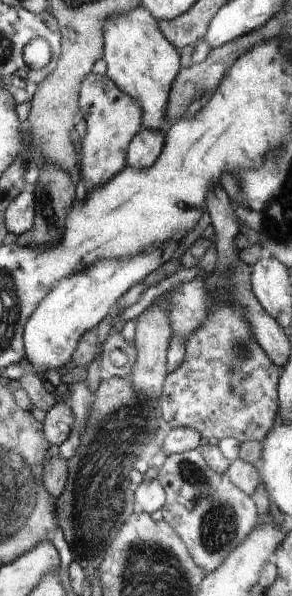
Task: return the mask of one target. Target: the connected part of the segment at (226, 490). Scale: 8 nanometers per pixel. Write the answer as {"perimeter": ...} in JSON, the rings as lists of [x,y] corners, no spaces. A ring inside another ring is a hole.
{"perimeter":[[[199,449],[184,453],[171,453],[160,470],[156,478],[166,492],[166,503],[160,508],[164,521],[181,537],[195,564],[204,570],[204,574],[215,572],[219,566],[223,565],[229,554],[255,530],[255,522],[257,522],[255,504],[251,502],[247,494],[231,482],[226,472],[219,474],[218,471],[214,471],[206,463]]]}

